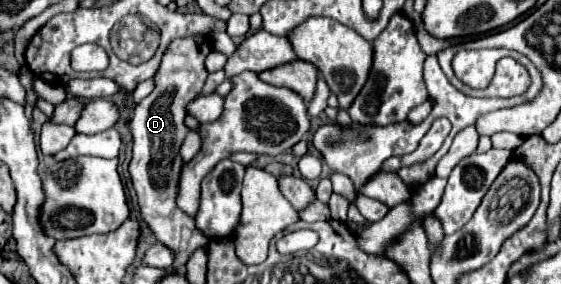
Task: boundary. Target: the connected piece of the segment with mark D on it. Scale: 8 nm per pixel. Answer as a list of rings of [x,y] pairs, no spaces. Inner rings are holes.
[[[182,38],[174,40],[162,58],[160,70],[156,72],[156,88],[134,108],[134,116],[130,120],[130,130],[134,136],[134,150],[132,150],[132,162],[130,162],[130,176],[138,194],[138,204],[142,210],[142,218],[148,222],[152,232],[156,234],[158,242],[166,244],[174,250],[176,260],[174,268],[186,264],[190,254],[198,248],[208,244],[210,238],[202,234],[194,226],[194,218],[184,214],[176,206],[176,194],[178,194],[178,178],[184,166],[184,160],[180,158],[180,146],[190,128],[184,124],[186,104],[194,100],[204,82],[206,82],[206,68],[204,68],[206,56],[200,52],[200,44],[196,38]]]

